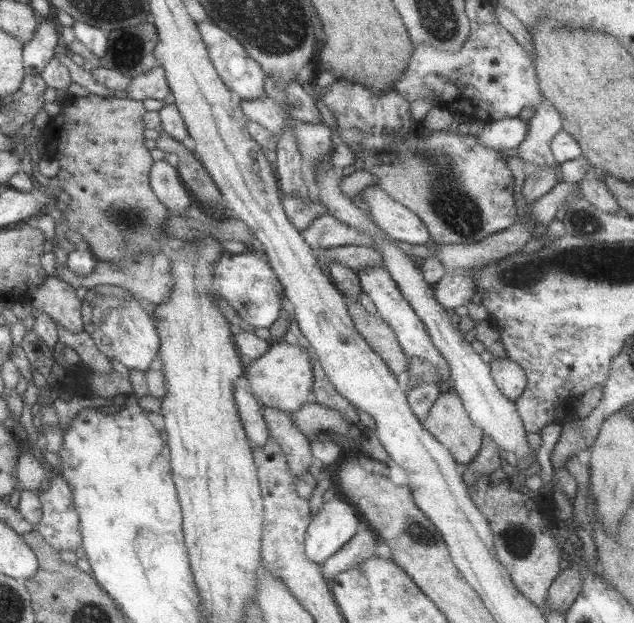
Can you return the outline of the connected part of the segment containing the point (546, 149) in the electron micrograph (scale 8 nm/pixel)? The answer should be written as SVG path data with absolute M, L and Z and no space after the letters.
M542 98L542 102L535 107L532 118L526 124L528 133L523 143L519 143L519 147L516 148L516 157L524 164L531 163L536 169L556 167L549 142L562 129L560 113L549 100Z

